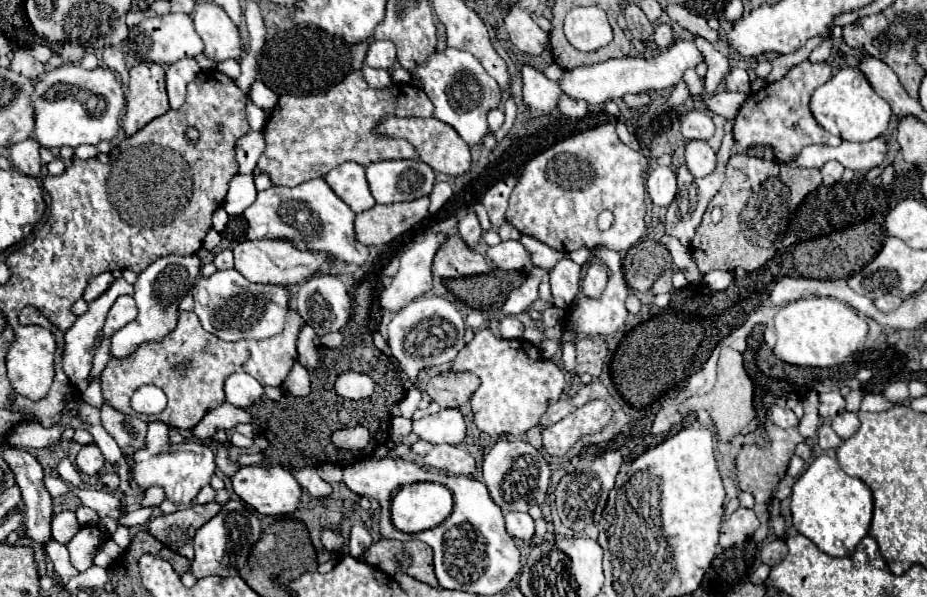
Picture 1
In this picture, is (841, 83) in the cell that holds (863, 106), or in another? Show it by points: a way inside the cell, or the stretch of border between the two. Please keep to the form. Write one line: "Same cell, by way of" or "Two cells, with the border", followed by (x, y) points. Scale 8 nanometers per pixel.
Same cell, by way of (851, 96)

